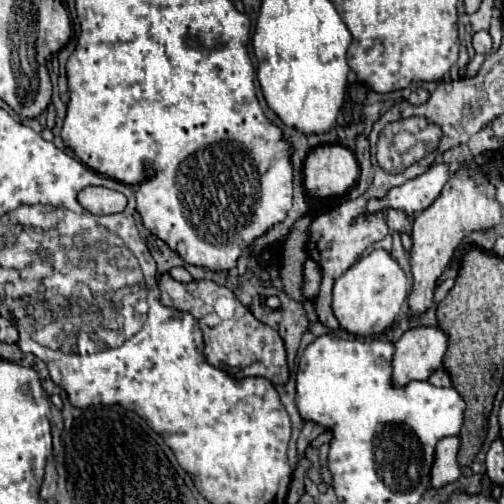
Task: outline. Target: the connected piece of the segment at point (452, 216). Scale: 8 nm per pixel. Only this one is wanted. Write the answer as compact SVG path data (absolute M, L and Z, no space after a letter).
M460 170L456 176L444 186L438 200L420 212L414 220L412 230L412 292L408 296L408 316L418 318L434 304L434 292L438 286L438 278L448 268L450 260L454 258L454 252L464 244L464 238L472 232L486 232L500 224L502 220L502 208L494 200L494 186L482 176L482 172L476 170Z

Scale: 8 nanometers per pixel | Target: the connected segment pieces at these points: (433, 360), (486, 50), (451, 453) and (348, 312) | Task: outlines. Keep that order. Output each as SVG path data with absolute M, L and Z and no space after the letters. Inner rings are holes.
M438 326L412 328L404 332L394 344L392 384L396 388L404 388L414 380L428 380L432 372L442 368L446 342L448 338Z
M476 32L472 38L472 44L478 54L490 54L492 50L492 38L488 32Z
M448 436L438 442L436 454L434 454L434 464L430 470L432 488L442 488L442 486L456 482L460 478L460 466L456 462L458 444L460 442L456 436Z
M374 250L360 258L352 268L348 268L336 282L332 290L332 312L340 326L358 338L370 338L386 332L408 296L408 278L398 266L398 262L384 250Z

